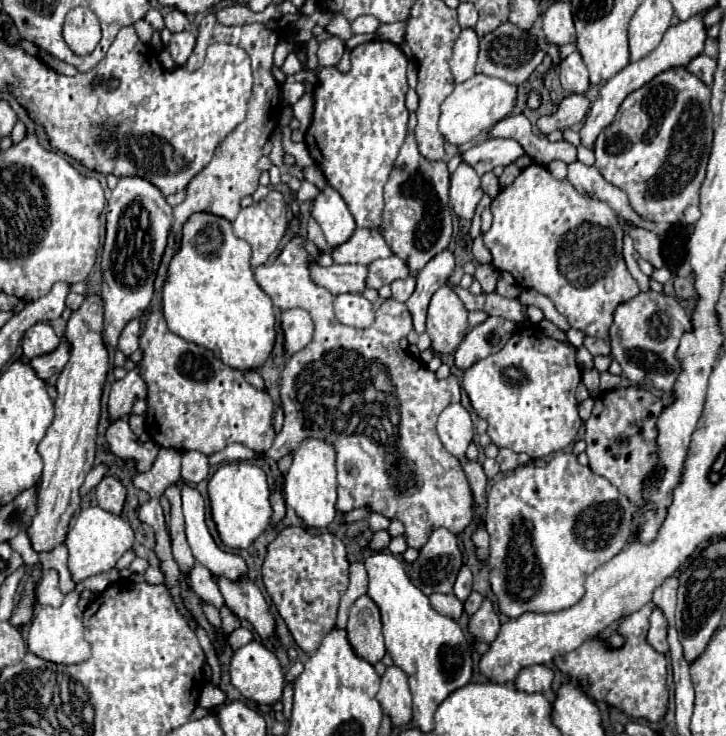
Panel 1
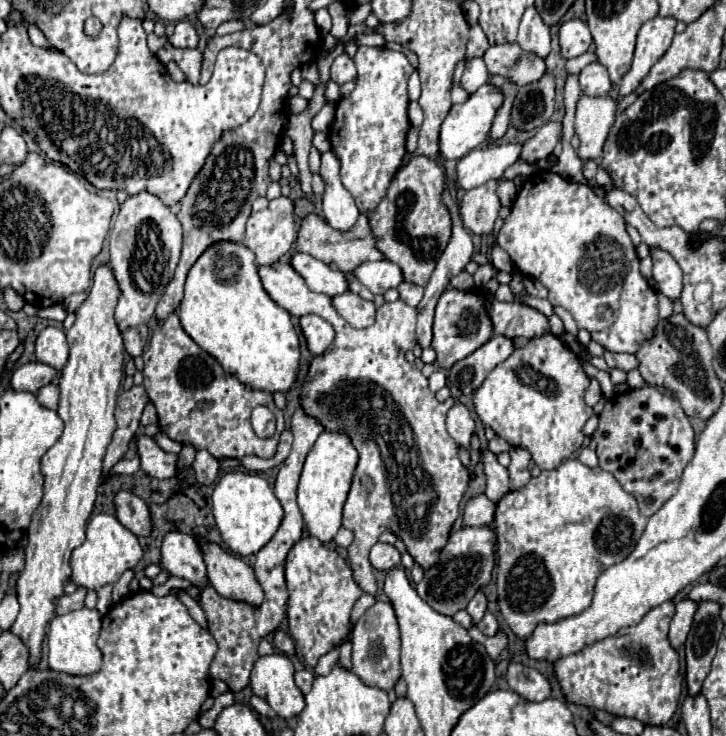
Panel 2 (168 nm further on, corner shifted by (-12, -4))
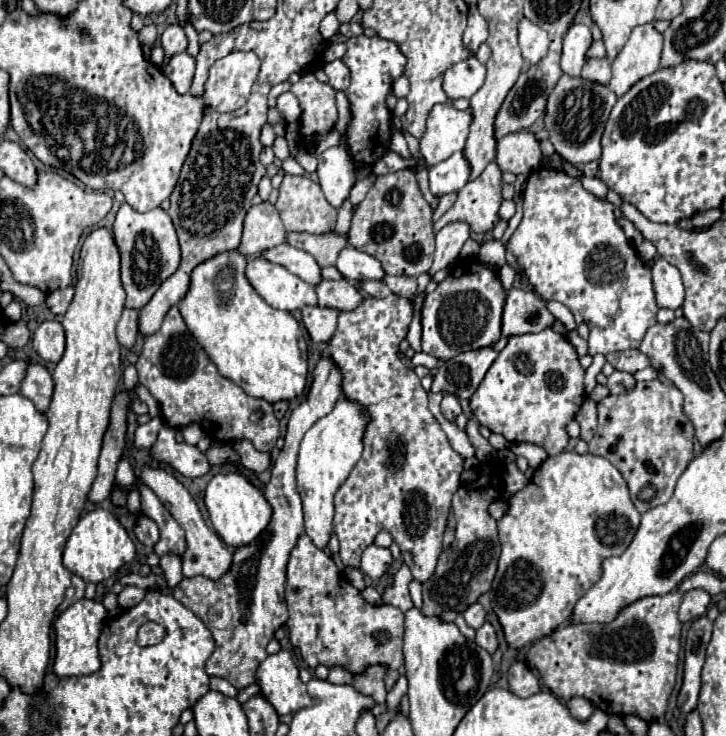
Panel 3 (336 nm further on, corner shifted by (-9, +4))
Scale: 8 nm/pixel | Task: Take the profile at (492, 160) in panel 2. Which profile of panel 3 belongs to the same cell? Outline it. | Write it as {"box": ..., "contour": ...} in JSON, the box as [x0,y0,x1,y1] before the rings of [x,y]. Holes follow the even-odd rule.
{"box":[429,152,469,196],"contour":[[[455,152],[451,158],[429,170],[429,186],[435,196],[443,196],[449,192],[459,192],[467,184],[469,176],[469,160],[465,160],[463,152]]]}

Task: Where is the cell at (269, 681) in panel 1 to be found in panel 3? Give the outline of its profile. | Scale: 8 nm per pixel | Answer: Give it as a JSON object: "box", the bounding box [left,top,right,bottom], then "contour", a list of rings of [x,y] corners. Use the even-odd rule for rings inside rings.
{"box":[255,650,311,714],"contour":[[[279,650],[259,664],[255,684],[279,714],[293,714],[311,706],[307,688],[299,680],[299,670],[287,650]]]}

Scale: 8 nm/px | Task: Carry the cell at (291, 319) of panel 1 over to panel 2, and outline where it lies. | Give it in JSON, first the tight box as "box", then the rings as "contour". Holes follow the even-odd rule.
{"box":[300,314,334,354],"contour":[[[316,314],[302,316],[300,328],[302,328],[302,334],[304,334],[312,354],[322,354],[334,340],[334,328]]]}

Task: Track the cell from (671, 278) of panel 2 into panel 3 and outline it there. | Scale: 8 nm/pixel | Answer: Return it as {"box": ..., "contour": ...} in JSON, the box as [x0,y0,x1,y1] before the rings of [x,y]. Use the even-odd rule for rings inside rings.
{"box":[651,256,685,310],"contour":[[[657,256],[651,266],[651,272],[653,272],[657,306],[665,306],[671,310],[679,308],[683,304],[685,292],[683,292],[681,274],[677,272],[677,268],[673,268],[673,264],[669,264],[663,256]]]}

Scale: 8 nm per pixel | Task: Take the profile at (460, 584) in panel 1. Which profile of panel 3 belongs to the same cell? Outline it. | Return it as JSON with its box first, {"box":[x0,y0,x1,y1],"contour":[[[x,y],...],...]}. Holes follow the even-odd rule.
{"box":[463,602,485,628],"contour":[[[477,602],[477,604],[471,604],[465,612],[463,612],[463,616],[465,616],[465,620],[467,620],[467,624],[471,626],[471,628],[479,628],[483,622],[485,622],[485,610],[483,610],[483,606]]]}

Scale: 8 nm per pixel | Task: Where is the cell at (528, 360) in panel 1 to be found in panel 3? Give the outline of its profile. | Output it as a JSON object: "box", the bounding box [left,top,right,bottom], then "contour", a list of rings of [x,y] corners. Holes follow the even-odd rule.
{"box":[471,328,585,456],"contour":[[[545,328],[537,334],[511,336],[507,346],[493,362],[493,368],[489,368],[489,372],[485,374],[485,380],[479,384],[477,392],[471,396],[471,410],[479,424],[487,426],[491,432],[505,436],[509,442],[531,442],[545,448],[549,456],[557,456],[567,448],[569,434],[565,428],[575,418],[585,400],[583,374],[585,370],[579,364],[577,352],[563,334]]]}

